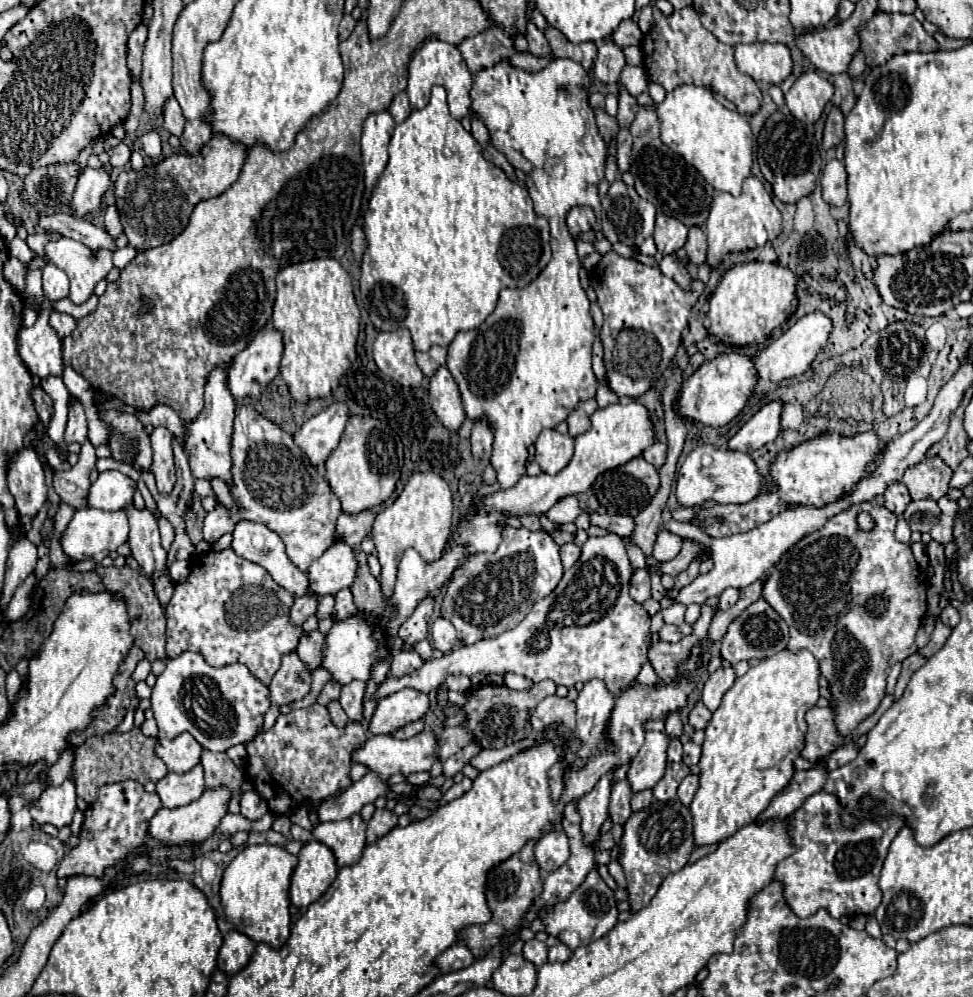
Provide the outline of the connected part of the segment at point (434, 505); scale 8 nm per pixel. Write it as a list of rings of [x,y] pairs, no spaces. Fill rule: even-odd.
[[[433,472],[413,474],[405,484],[401,496],[389,508],[385,508],[375,516],[373,536],[375,536],[377,558],[381,562],[379,582],[381,582],[385,600],[391,598],[395,578],[397,578],[399,556],[403,556],[407,548],[415,548],[425,562],[439,560],[451,536],[451,516],[453,516],[453,504],[451,504],[449,486],[441,476]]]

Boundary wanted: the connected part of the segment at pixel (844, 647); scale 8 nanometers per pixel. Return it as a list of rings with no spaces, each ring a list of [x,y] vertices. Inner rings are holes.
[[[869,502],[851,506],[833,516],[821,530],[789,548],[763,584],[763,598],[789,626],[791,640],[787,642],[787,650],[809,650],[817,658],[821,674],[829,680],[831,700],[835,702],[835,728],[839,728],[839,734],[845,740],[851,738],[851,732],[869,718],[885,698],[885,680],[891,666],[917,652],[915,634],[927,612],[925,580],[921,578],[911,548],[895,540],[895,522],[897,516],[883,506],[877,508]],[[861,510],[873,516],[877,524],[875,530],[857,530],[857,514]]]

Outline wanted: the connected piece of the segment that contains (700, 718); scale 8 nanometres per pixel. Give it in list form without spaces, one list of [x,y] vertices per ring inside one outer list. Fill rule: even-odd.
[[[699,700],[691,712],[689,712],[689,724],[695,728],[695,730],[703,730],[707,726],[707,722],[711,720],[711,712],[705,708],[705,704]]]

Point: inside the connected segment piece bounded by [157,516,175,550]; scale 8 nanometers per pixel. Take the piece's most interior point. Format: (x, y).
(165, 528)

